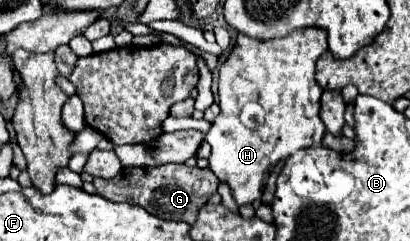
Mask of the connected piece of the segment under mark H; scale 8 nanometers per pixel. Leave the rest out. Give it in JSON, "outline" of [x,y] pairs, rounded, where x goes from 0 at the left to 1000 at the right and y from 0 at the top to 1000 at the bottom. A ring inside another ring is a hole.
{"outline":[[[737,116],[712,133],[712,149],[654,174],[580,141],[571,207],[537,282],[537,473],[502,556],[502,589],[517,606],[512,705],[537,755],[561,772],[580,855],[634,830],[649,722],[688,656],[727,614],[785,598],[795,523],[780,498],[780,398],[790,373],[766,324],[766,282],[795,207],[795,124],[785,116]],[[605,423],[629,423],[649,465],[644,515],[629,531],[600,531],[585,506],[585,465]]]}

